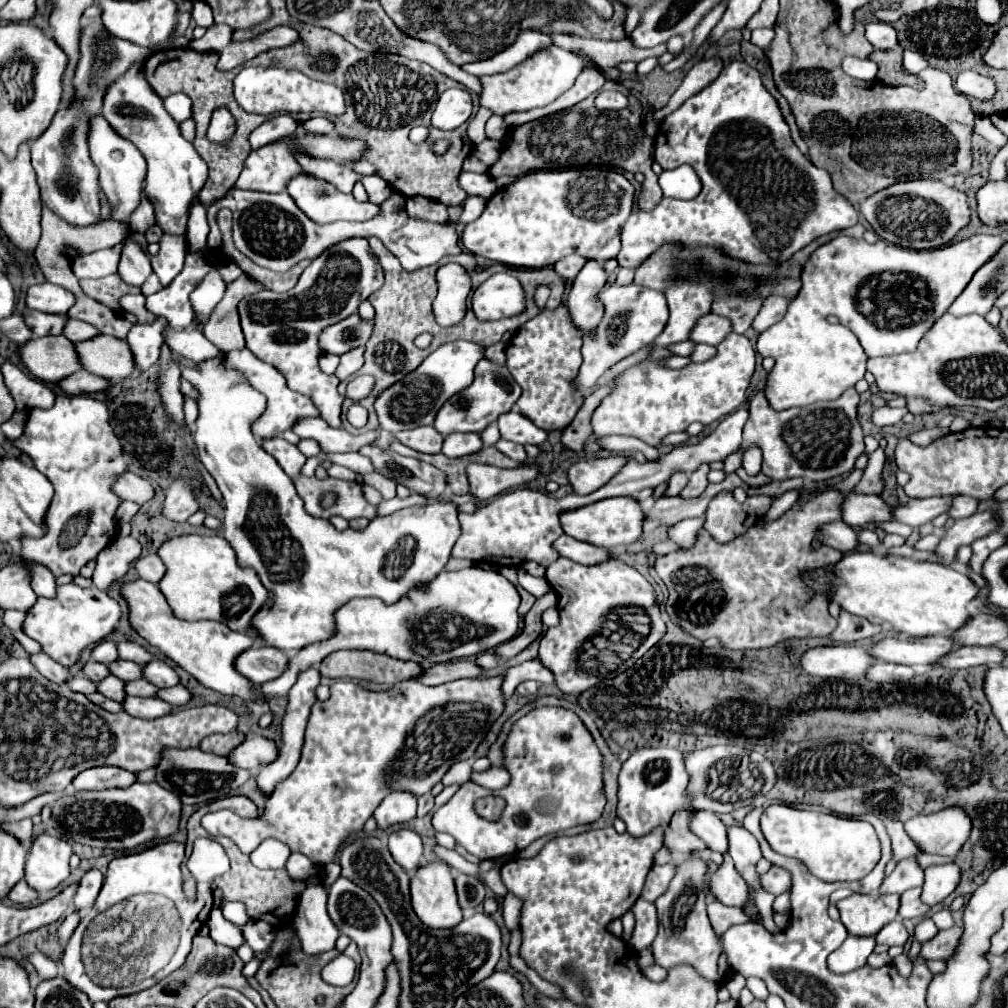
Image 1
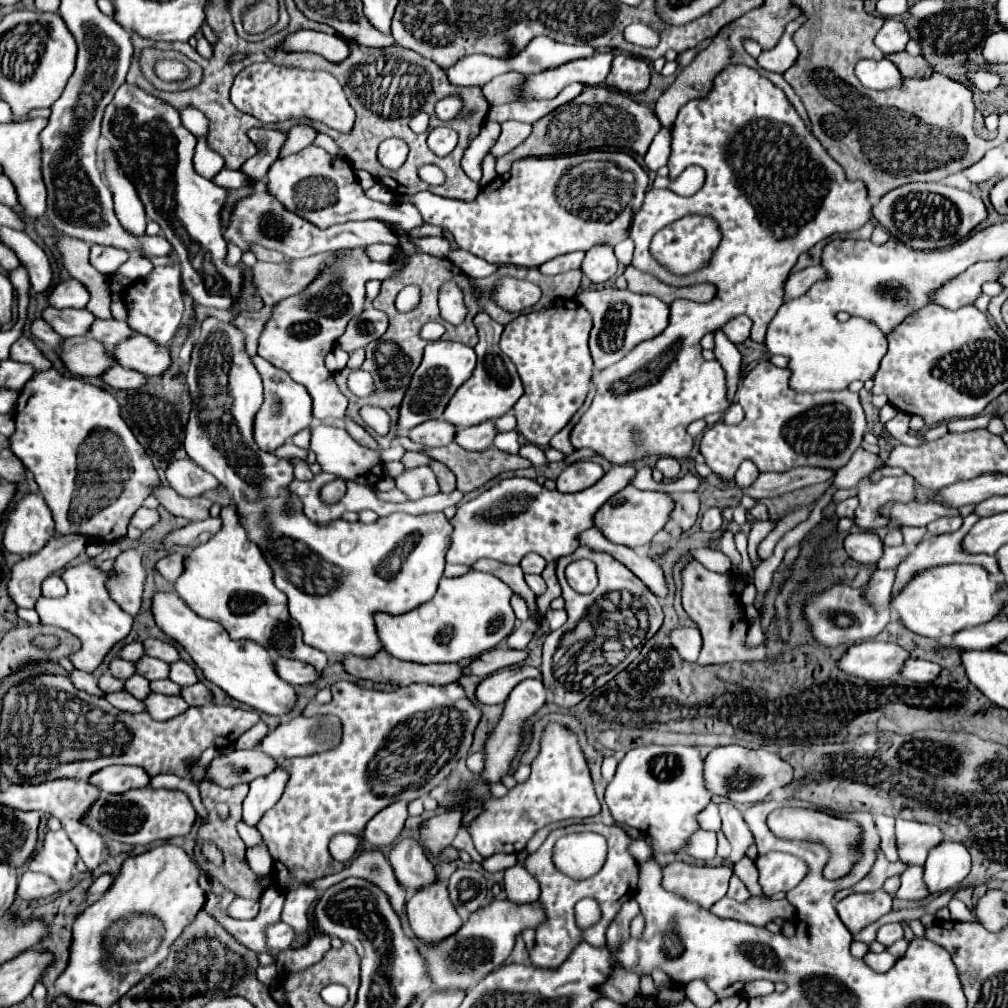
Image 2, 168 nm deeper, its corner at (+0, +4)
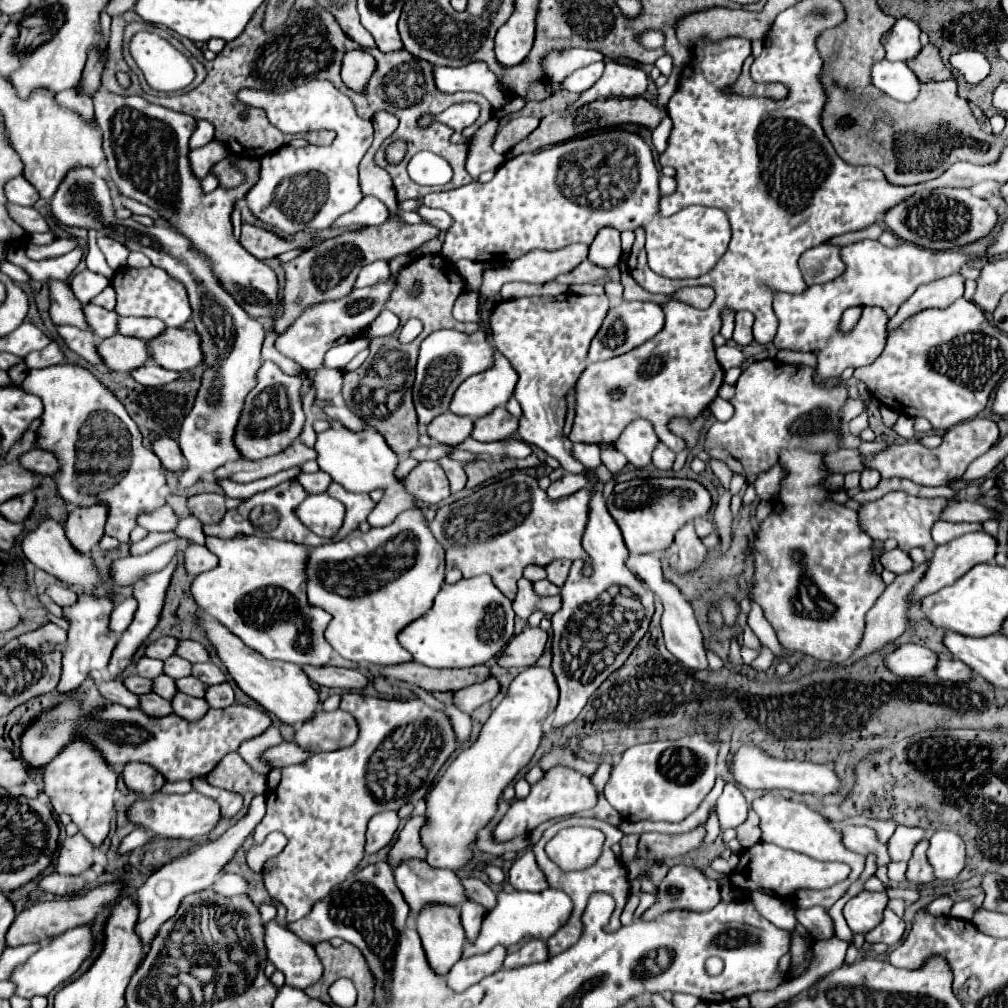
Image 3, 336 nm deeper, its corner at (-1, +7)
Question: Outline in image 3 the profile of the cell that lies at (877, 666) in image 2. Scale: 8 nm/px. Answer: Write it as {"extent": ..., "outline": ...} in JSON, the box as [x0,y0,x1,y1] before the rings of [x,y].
{"extent":[886,644,938,678],"outline":[[[904,644],[886,656],[888,668],[904,678],[920,678],[936,670],[938,654],[918,644]]]}

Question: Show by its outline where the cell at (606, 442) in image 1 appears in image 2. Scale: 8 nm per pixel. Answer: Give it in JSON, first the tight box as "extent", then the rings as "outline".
{"extent":[655,457,681,479],"outline":[[[659,457],[655,463],[655,469],[659,469],[663,473],[663,477],[667,477],[667,479],[675,479],[681,471],[681,465],[675,457]]]}

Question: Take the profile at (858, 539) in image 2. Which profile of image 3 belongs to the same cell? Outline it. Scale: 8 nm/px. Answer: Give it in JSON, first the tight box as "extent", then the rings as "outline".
{"extent":[880,548,914,574],"outline":[[[898,548],[896,550],[890,550],[890,552],[884,552],[880,556],[880,562],[886,570],[894,572],[894,574],[906,574],[914,568],[914,562],[912,558],[906,554],[906,552],[900,552]]]}

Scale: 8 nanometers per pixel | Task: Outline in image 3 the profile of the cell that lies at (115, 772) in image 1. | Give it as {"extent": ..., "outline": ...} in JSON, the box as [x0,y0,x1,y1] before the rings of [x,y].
{"extent":[122,762,166,796],"outline":[[[142,762],[126,764],[122,770],[122,778],[132,792],[142,796],[150,796],[152,792],[158,792],[166,782],[166,778],[156,768]]]}

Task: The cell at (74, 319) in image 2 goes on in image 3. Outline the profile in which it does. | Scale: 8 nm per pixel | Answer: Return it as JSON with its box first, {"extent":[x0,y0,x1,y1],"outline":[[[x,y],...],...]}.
{"extent":[84,304,118,338],"outline":[[[86,304],[84,306],[84,314],[86,314],[86,320],[92,328],[92,332],[100,338],[110,338],[118,332],[118,314],[116,312],[108,312],[100,306],[94,306],[94,304]]]}

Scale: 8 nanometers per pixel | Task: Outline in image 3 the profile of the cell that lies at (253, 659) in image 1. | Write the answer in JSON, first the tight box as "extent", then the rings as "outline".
{"extent":[304,666,368,690],"outline":[[[322,666],[322,668],[304,668],[304,672],[318,686],[344,688],[344,690],[364,690],[368,686],[368,678],[358,670]]]}

